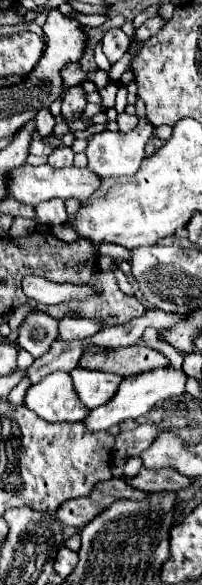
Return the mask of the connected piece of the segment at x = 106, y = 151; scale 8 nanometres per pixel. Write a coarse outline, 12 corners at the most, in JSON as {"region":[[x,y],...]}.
{"region":[[154,126],[142,134],[105,130],[88,146],[88,170],[134,176]]}

